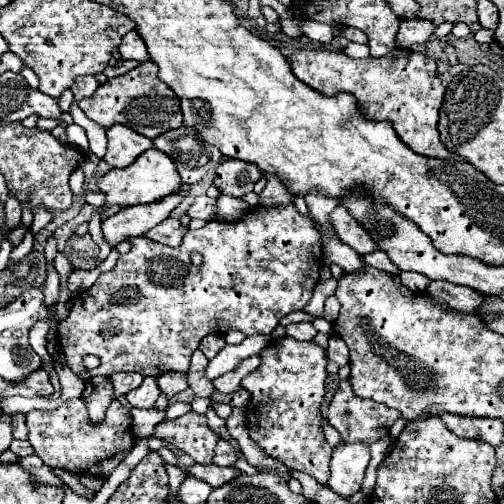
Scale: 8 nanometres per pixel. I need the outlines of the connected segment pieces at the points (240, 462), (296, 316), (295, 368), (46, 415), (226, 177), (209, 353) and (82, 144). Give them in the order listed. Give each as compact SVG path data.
M236 444L236 452L238 452L237 454L238 460L236 461L236 464L234 465L236 469L249 475L254 475L259 472L254 466L250 465L247 462L247 460L245 459L245 456L240 451L240 447L238 444Z
M298 310L298 312L290 312L290 314L286 314L286 316L280 320L280 324L282 324L282 326L288 326L290 322L304 322L304 320L306 320L306 322L314 322L316 316L304 312L304 310Z
M294 338L272 340L260 352L260 366L242 378L242 388L250 392L246 420L250 438L268 454L282 460L292 470L314 476L320 484L328 484L328 460L332 446L320 430L320 402L324 398L326 350L316 342L300 342Z
M72 398L64 402L56 410L32 410L26 414L28 422L28 440L12 440L10 450L14 454L28 456L36 452L50 468L62 468L74 474L94 474L94 476L110 476L110 472L132 452L134 446L134 424L128 416L128 410L114 400L102 422L92 424L88 410L80 398Z
M224 160L216 168L214 186L222 194L242 198L254 190L254 184L258 182L260 176L262 172L254 164L240 162L240 160Z
M208 334L204 336L204 340L200 342L200 350L204 352L204 356L210 360L214 358L222 348L224 348L224 336L218 336L218 334Z
M70 124L70 126L66 128L66 134L68 134L68 144L70 144L70 146L80 148L82 152L88 150L88 140L86 140L84 128L80 128L78 124Z

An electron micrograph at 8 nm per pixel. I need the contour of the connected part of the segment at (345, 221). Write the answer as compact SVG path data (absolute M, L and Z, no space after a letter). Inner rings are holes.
M342 204L332 212L332 224L336 226L336 234L340 236L340 240L354 248L360 256L380 250L378 244L364 230L364 226L352 214L348 214L348 210Z

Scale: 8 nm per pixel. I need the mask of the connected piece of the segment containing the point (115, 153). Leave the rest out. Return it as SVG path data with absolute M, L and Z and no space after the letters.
M114 124L106 130L108 136L108 150L104 156L104 162L114 168L126 168L130 166L144 150L152 148L152 140L134 132L132 128L126 128L124 124Z

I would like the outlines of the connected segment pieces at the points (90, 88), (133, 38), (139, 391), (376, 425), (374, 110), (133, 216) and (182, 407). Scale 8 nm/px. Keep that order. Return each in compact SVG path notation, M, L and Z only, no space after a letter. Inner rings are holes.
M80 76L80 78L74 80L74 84L72 84L70 90L74 92L74 100L80 102L80 100L92 96L96 88L98 88L98 80L94 76Z
M130 30L122 38L122 42L118 46L118 52L122 54L124 60L138 60L138 62L150 60L150 56L146 52L146 44L144 44L144 40L140 40L140 34L136 30Z
M148 376L148 378L144 378L144 382L138 388L134 388L134 390L130 390L126 394L126 400L134 408L148 410L148 408L154 408L154 404L156 404L156 400L158 400L160 394L162 394L162 390L158 388L156 378L154 376Z
M342 380L340 382L340 388L338 392L334 394L330 406L328 406L328 422L340 432L342 440L344 442L366 442L366 444L372 444L376 442L378 438L382 438L384 434L388 434L390 426L400 418L400 412L384 406L384 404L378 404L378 402L372 402L372 400L366 400L366 398L356 398L348 380Z
M394 48L382 58L350 58L344 50L296 50L288 56L292 72L310 88L332 96L352 92L358 98L360 112L372 120L390 120L396 134L414 152L430 158L462 160L446 152L438 136L438 110L444 98L444 86L436 76L436 62L424 54Z
M184 184L180 192L166 196L164 200L152 202L152 204L140 204L140 206L126 206L118 214L106 218L102 222L102 234L110 246L116 246L118 242L126 240L128 236L142 236L162 220L166 220L172 210L180 204L182 196L190 188Z
M177 402L170 404L166 411L166 419L172 420L174 418L180 417L192 410L189 404L183 402Z

